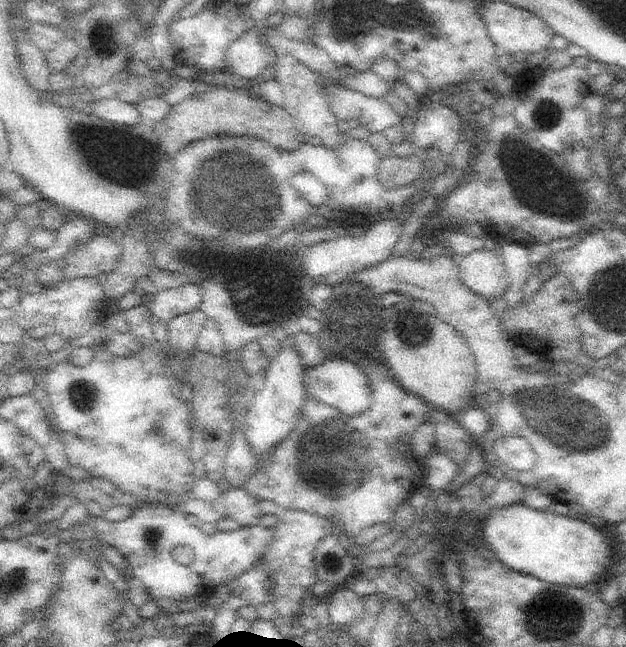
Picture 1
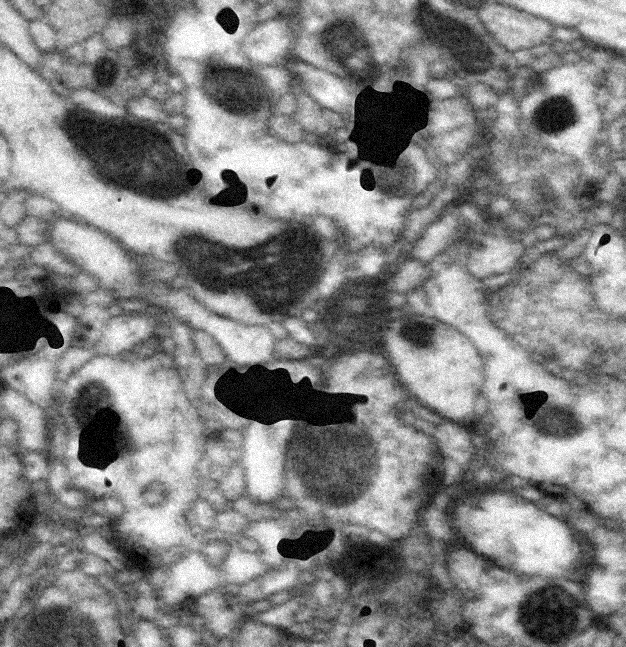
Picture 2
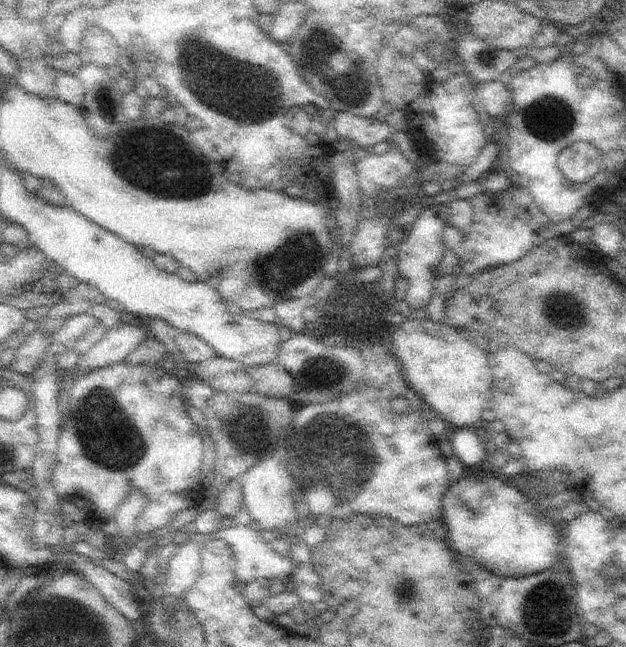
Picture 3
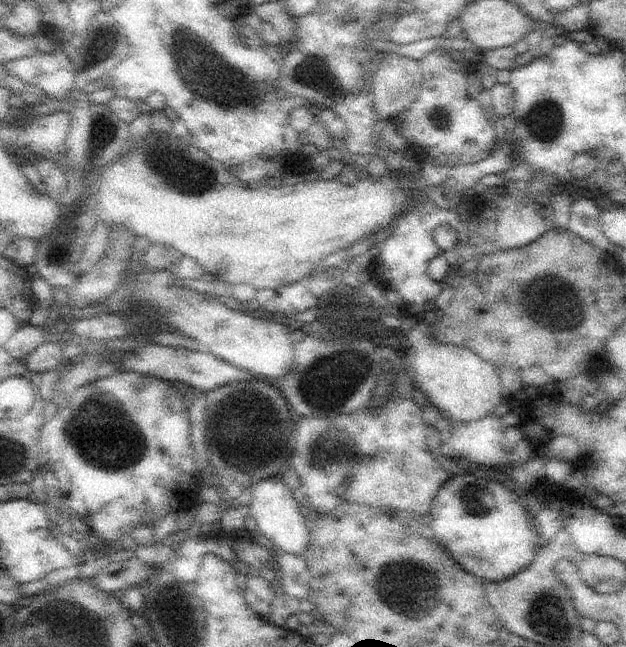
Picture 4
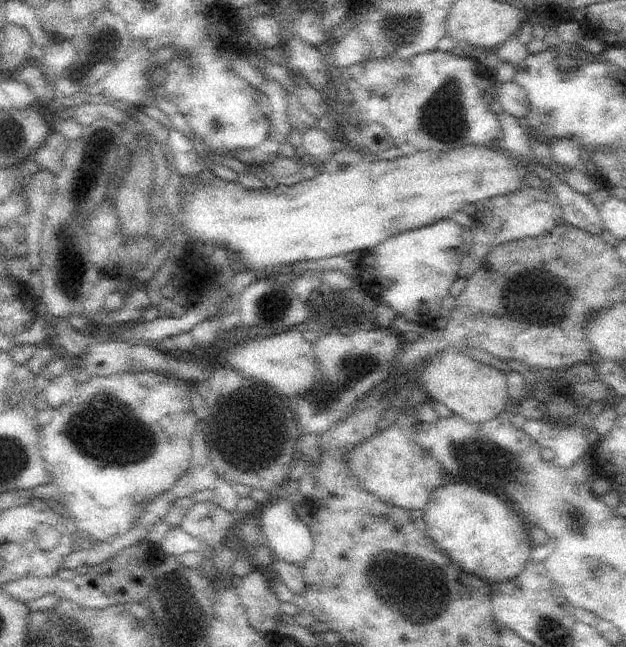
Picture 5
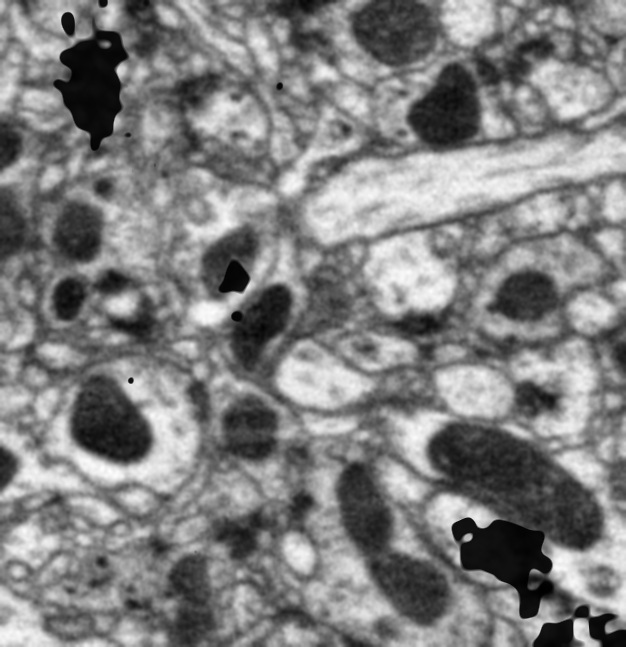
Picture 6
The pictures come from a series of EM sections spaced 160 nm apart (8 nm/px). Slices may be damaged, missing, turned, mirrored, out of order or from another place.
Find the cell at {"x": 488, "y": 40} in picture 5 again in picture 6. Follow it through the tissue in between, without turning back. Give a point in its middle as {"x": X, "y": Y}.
{"x": 469, "y": 20}

